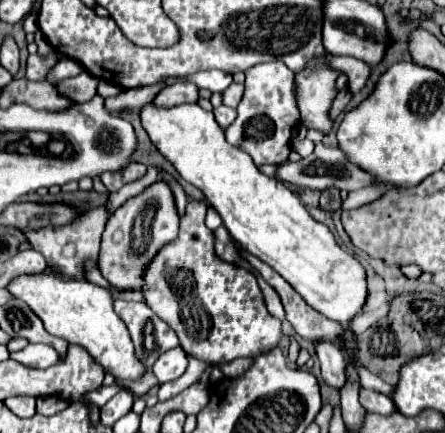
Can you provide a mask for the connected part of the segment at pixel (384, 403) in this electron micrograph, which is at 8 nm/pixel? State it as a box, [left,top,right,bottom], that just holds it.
[360,389,396,415]

